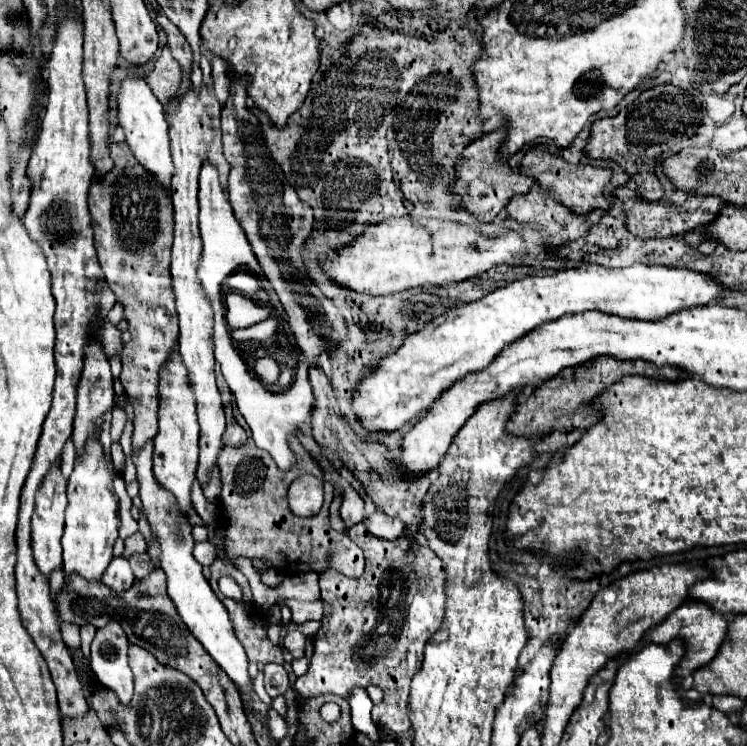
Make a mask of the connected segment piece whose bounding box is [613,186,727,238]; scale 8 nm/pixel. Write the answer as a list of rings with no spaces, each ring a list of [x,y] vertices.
[[[619,186],[617,190],[613,190],[613,194],[621,198],[625,204],[625,216],[627,216],[629,230],[633,230],[633,234],[641,234],[641,238],[653,238],[653,236],[665,238],[671,234],[685,234],[689,230],[695,230],[701,224],[711,224],[719,216],[721,208],[727,204],[719,196],[689,196],[681,206],[675,206],[671,200],[647,202],[647,200],[641,200],[637,190],[629,186]]]

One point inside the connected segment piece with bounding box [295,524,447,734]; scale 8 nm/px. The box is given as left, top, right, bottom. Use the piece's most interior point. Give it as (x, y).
(403, 587)

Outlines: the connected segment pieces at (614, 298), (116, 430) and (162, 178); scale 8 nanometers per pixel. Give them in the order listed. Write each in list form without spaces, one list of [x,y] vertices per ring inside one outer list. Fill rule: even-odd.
[[[587,264],[555,274],[527,276],[493,290],[481,300],[447,310],[419,332],[409,334],[403,346],[381,360],[375,372],[357,386],[353,412],[367,430],[399,430],[413,416],[427,410],[455,382],[487,368],[509,344],[545,322],[587,310],[623,318],[663,320],[685,308],[719,302],[727,292],[729,288],[717,276],[655,264],[631,264],[627,268]]]
[[[115,406],[115,408],[113,408],[113,416],[111,416],[111,440],[113,440],[113,442],[119,442],[119,440],[121,440],[125,422],[127,422],[125,410],[119,408],[119,406]]]
[[[123,78],[119,82],[117,92],[117,116],[119,124],[125,130],[125,140],[135,154],[135,158],[153,174],[157,174],[159,182],[165,182],[169,186],[173,176],[173,162],[169,154],[169,136],[167,136],[167,122],[161,102],[155,98],[153,90],[143,78]]]

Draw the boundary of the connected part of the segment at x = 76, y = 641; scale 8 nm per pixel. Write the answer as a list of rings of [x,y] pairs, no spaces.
[[[60,621],[60,630],[64,643],[72,649],[80,649],[80,627],[74,623]]]

